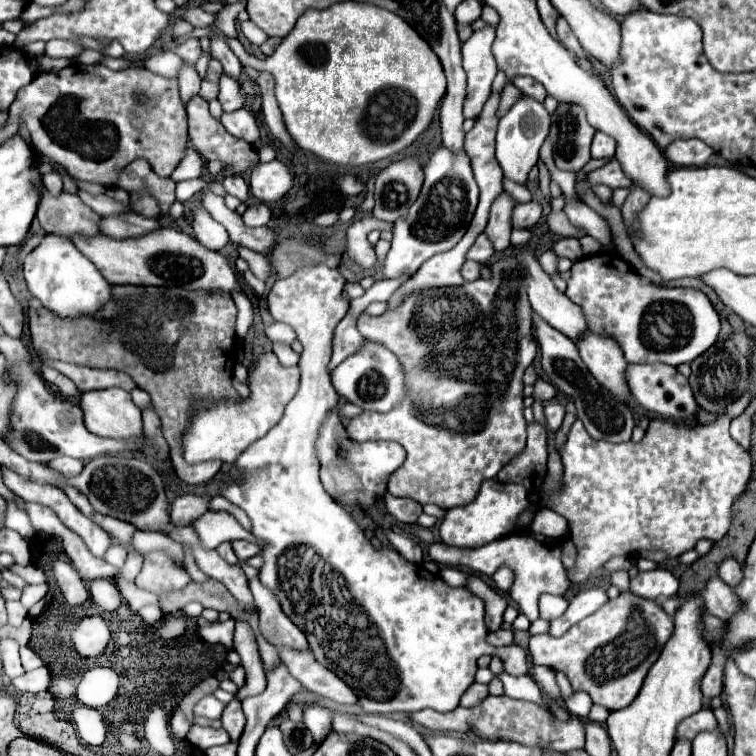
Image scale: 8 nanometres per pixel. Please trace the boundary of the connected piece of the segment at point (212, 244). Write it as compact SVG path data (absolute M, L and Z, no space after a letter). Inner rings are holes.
M199 208L199 210L193 212L191 228L193 228L195 240L197 240L201 246L205 246L207 250L219 252L219 250L225 248L225 244L229 242L227 230L225 230L219 222L215 222L205 208Z

